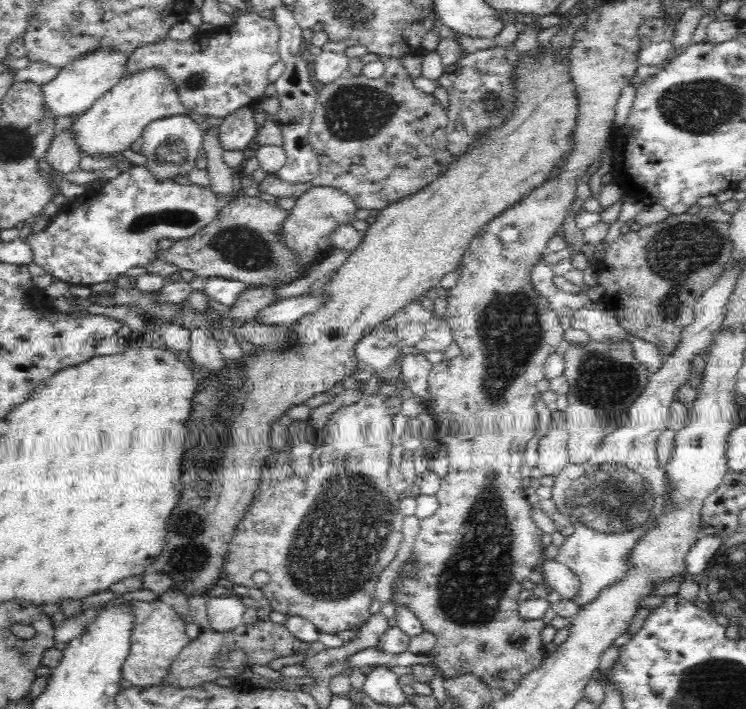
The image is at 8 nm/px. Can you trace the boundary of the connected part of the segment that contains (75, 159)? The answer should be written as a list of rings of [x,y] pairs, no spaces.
[[[73,128],[64,129],[55,134],[46,153],[46,168],[60,174],[74,172],[79,168],[80,147],[75,139]]]

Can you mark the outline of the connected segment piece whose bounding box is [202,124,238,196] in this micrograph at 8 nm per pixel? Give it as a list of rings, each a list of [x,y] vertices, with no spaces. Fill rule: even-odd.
[[[212,125],[203,132],[202,148],[205,150],[206,170],[209,174],[212,192],[218,196],[226,196],[232,190],[237,190],[235,177],[237,172],[230,168],[222,158],[223,148],[218,139],[219,125]]]

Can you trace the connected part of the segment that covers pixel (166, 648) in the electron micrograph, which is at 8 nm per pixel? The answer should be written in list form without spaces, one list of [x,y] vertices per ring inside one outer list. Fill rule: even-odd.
[[[159,598],[151,602],[132,600],[129,606],[133,608],[133,628],[130,630],[130,650],[120,668],[122,678],[132,687],[160,685],[170,664],[191,643],[184,631],[186,620]]]

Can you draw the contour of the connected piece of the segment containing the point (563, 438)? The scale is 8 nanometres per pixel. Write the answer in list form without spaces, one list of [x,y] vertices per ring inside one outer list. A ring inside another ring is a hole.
[[[557,409],[551,414],[549,424],[548,433],[539,442],[537,467],[544,476],[556,477],[569,464],[569,434],[564,426],[564,413]]]

